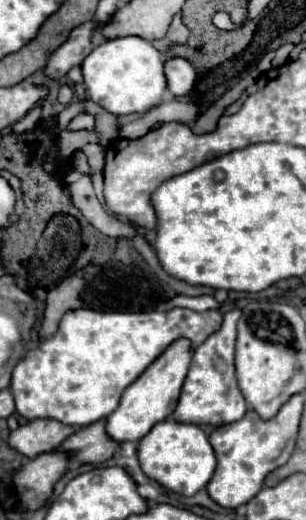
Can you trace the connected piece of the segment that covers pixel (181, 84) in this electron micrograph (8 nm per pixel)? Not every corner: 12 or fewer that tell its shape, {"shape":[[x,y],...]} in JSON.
{"shape":[[165,58],[171,96],[185,96],[195,68],[185,58]]}

